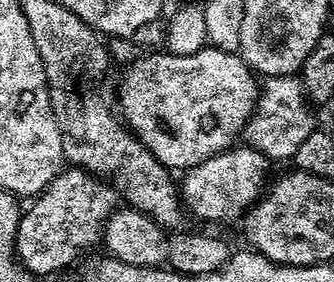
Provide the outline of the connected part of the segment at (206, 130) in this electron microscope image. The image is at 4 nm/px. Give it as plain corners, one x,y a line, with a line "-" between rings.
214,48
198,50
197,52
193,52
193,56
177,56
176,54
160,52
156,58
143,58
140,62
138,62
138,60
132,61
124,70
127,71
123,74
123,83
117,86
118,113
121,115
127,129
130,130
139,141
145,144
145,148
149,148
149,150
153,152
155,159
162,163
163,166
175,172
186,172
190,170
192,166
209,160
214,154
222,154
223,151
232,149
232,147
240,141
241,135
247,129
247,121
251,119
251,114
255,111
255,99
259,97
260,92
256,75
238,53
230,54
224,50

